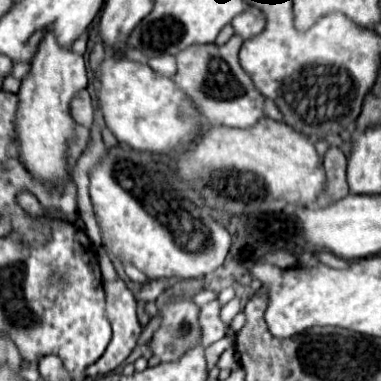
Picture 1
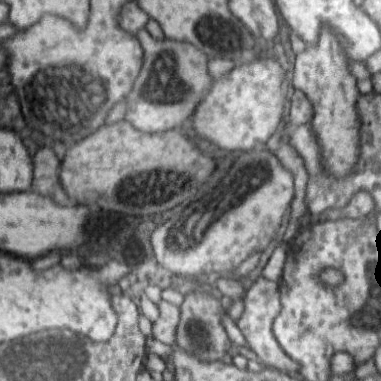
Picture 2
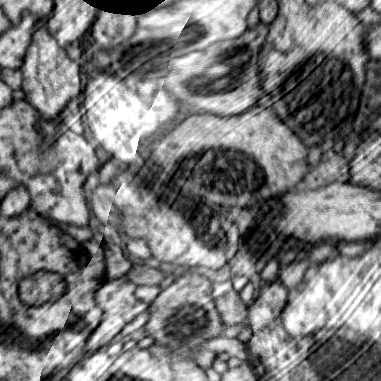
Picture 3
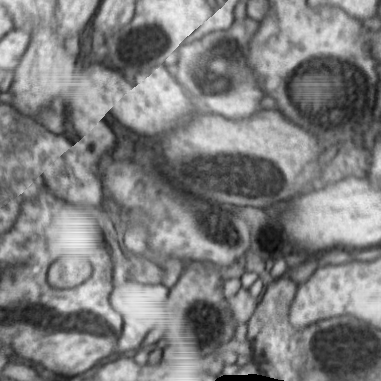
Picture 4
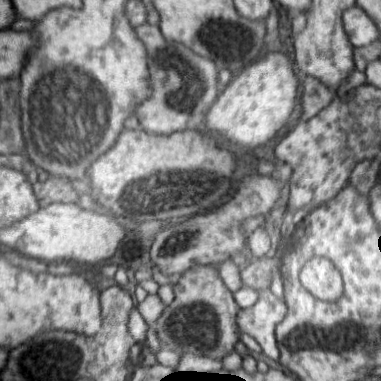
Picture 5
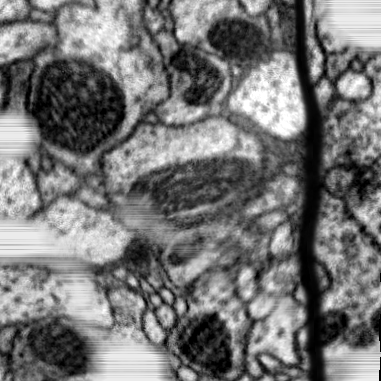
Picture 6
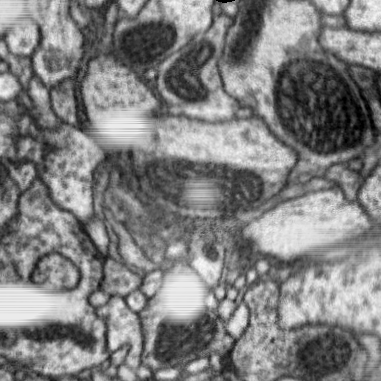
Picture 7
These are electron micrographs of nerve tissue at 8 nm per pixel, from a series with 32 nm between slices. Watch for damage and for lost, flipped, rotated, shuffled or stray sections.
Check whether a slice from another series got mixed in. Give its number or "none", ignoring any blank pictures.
none

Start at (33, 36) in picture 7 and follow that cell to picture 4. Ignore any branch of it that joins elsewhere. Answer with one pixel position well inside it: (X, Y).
(7, 54)

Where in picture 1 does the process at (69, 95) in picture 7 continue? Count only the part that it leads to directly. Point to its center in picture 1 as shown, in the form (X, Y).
(82, 110)

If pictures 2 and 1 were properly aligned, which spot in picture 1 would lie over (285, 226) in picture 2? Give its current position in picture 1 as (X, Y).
(98, 227)

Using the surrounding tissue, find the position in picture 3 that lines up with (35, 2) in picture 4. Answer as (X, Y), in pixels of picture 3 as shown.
(34, 0)

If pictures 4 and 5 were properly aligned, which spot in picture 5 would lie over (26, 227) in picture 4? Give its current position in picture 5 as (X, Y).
(366, 226)

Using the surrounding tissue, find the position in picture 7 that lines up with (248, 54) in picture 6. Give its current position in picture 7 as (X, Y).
(137, 58)

